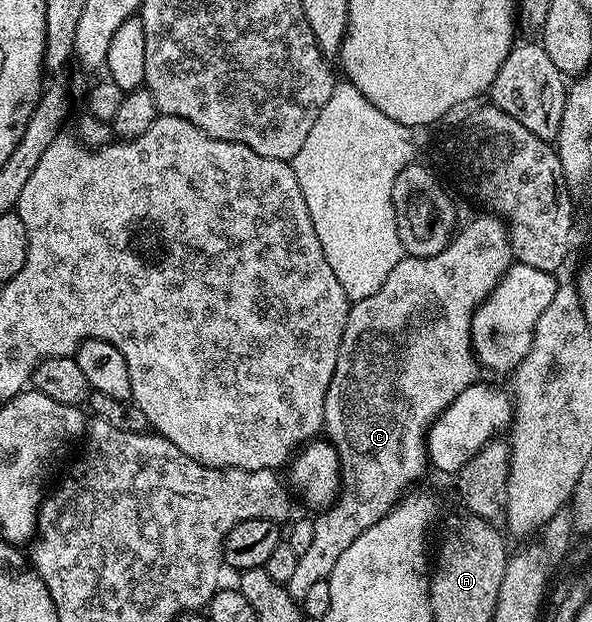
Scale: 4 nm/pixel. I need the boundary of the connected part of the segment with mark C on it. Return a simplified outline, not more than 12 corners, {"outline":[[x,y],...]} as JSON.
{"outline":[[476,216],[351,306],[324,401],[337,499],[290,596],[428,470],[515,262]]}

